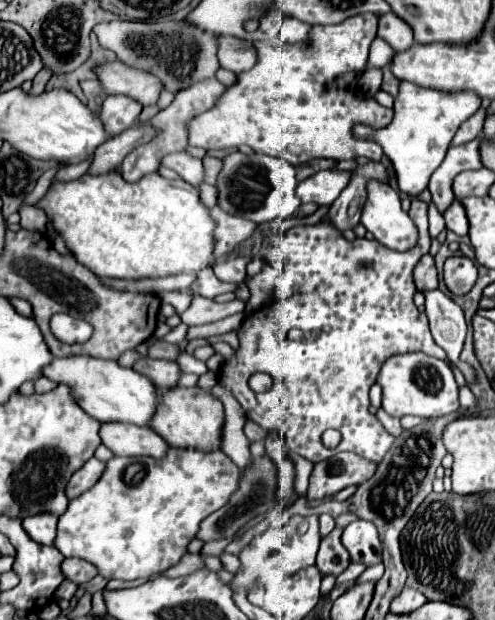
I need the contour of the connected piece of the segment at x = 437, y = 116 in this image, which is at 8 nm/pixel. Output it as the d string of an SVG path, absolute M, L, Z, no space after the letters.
M403 81L399 87L399 95L395 97L393 121L379 131L371 131L371 127L355 127L355 135L359 135L361 139L375 139L383 147L387 159L395 169L399 191L415 197L423 189L427 189L427 179L443 163L455 131L479 109L479 105L479 97L471 91L449 95Z

